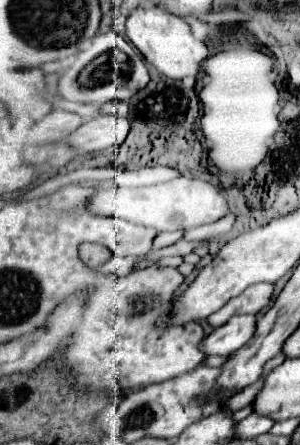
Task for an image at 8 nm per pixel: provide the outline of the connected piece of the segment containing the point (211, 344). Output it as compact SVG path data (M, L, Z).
M235 315L225 325L217 327L203 343L205 355L231 355L255 335L255 315Z

